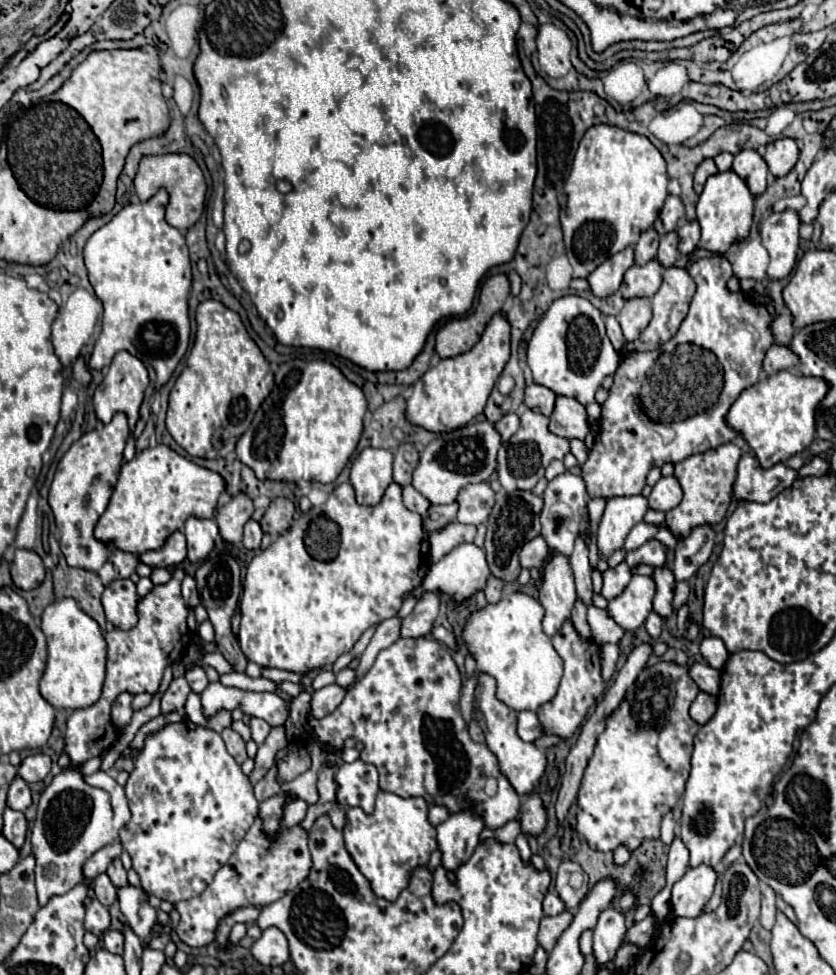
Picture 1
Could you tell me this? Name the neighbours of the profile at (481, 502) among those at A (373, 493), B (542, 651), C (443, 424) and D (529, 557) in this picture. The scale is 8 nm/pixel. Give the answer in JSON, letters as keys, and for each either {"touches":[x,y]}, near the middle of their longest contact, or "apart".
{"A":"apart","B":"apart","C":"apart","D":"apart"}

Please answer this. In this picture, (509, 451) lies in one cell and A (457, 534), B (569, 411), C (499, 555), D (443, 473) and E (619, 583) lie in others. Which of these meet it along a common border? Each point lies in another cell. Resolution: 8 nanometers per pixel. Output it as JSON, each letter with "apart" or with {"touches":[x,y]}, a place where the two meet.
{"A":"apart","B":{"touches":[553,432]},"C":{"touches":[516,490]},"D":{"touches":[497,459]},"E":"apart"}

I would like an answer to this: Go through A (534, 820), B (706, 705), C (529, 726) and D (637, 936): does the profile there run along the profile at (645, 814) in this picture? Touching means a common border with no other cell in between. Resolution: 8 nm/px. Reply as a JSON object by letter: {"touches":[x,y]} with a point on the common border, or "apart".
{"A":"apart","B":{"touches":[689,709]},"C":"apart","D":"apart"}

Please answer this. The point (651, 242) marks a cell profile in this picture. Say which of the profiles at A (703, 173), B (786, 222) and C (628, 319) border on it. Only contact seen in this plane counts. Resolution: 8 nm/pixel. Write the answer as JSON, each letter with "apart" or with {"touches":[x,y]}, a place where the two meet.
{"A":"apart","B":"apart","C":"apart"}

